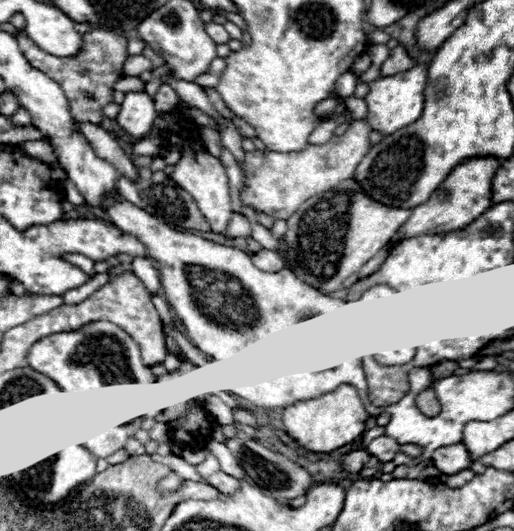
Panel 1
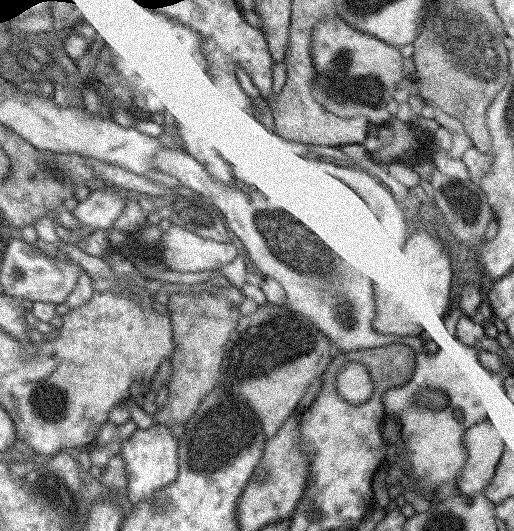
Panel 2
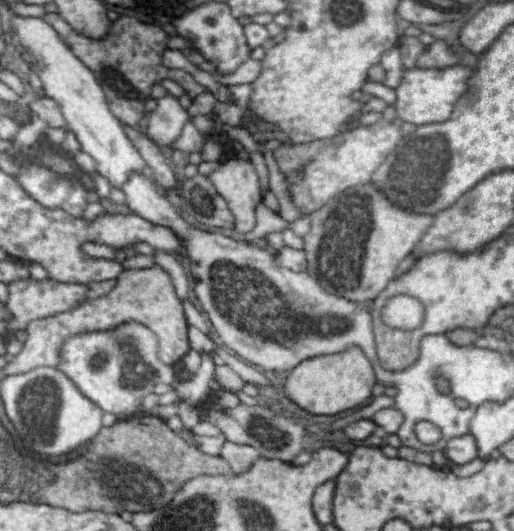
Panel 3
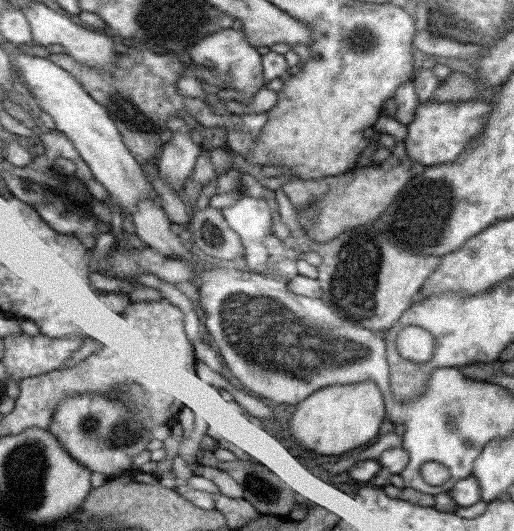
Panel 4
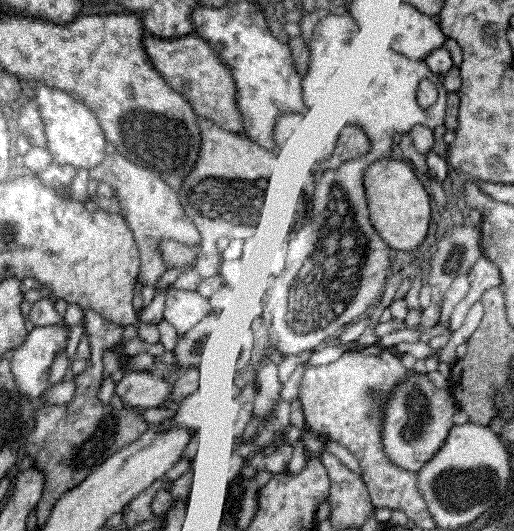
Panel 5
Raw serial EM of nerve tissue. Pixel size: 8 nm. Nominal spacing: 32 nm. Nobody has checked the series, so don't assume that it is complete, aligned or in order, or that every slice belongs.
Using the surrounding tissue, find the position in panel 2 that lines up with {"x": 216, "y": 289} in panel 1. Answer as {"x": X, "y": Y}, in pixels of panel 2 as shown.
{"x": 283, "y": 238}

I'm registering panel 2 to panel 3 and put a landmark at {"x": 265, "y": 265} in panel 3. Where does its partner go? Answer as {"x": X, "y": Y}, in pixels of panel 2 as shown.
{"x": 270, "y": 264}

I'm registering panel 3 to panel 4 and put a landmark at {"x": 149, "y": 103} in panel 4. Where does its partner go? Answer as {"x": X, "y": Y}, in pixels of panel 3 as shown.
{"x": 136, "y": 71}

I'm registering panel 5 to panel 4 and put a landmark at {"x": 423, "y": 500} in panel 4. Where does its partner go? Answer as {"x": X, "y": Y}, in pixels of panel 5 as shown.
{"x": 452, "y": 102}

